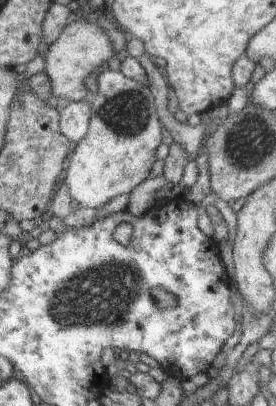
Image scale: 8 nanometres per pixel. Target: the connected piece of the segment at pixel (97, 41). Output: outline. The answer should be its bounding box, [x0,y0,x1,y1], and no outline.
[45,18,115,103]

